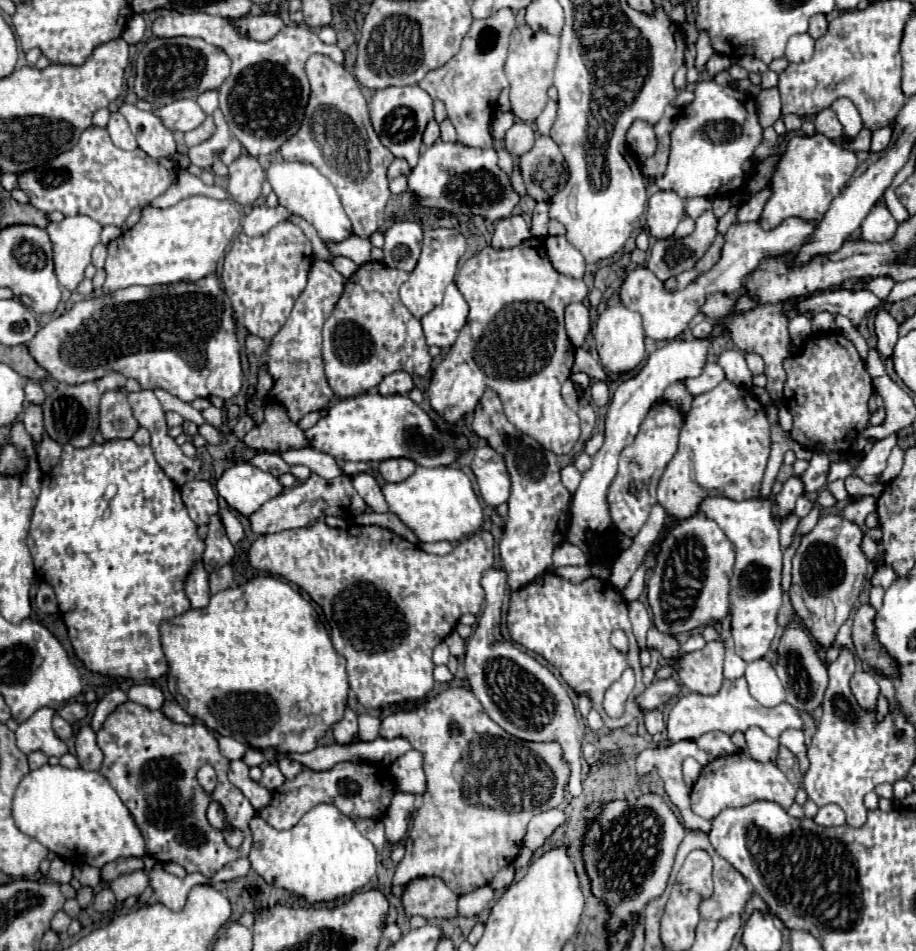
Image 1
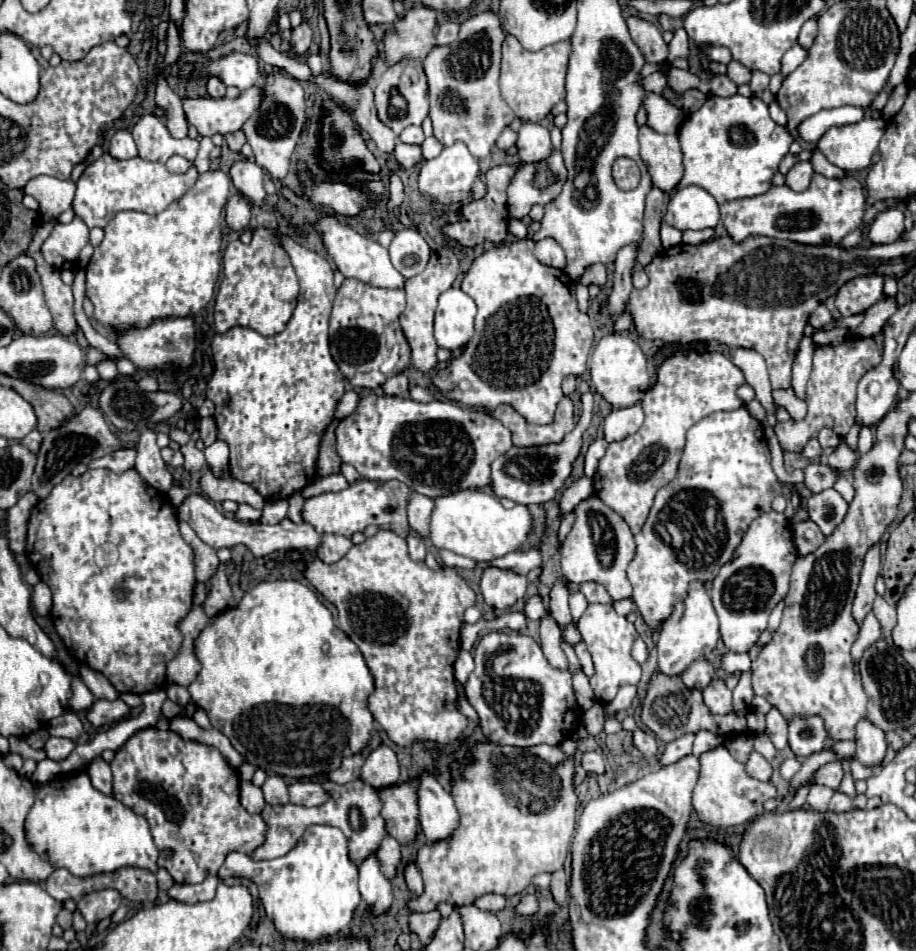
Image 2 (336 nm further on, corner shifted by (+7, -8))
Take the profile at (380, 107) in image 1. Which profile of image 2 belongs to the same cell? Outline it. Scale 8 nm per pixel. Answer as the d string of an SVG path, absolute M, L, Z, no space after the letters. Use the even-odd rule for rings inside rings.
M401 61L389 67L377 87L375 87L375 107L379 119L399 135L409 125L421 125L423 119L429 115L429 97L427 97L427 79L423 73L423 65L417 61Z

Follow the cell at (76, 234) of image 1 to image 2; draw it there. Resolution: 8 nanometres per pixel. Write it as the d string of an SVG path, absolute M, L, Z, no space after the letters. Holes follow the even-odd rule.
M75 217L71 223L53 229L49 239L41 245L43 259L55 269L73 269L77 265L81 249L89 243L89 227Z

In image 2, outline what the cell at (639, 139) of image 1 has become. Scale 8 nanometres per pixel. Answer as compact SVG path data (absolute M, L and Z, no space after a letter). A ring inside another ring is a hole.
M643 125L639 129L639 143L641 159L647 165L653 185L663 191L673 191L683 175L677 135L661 135L655 133L651 127Z

